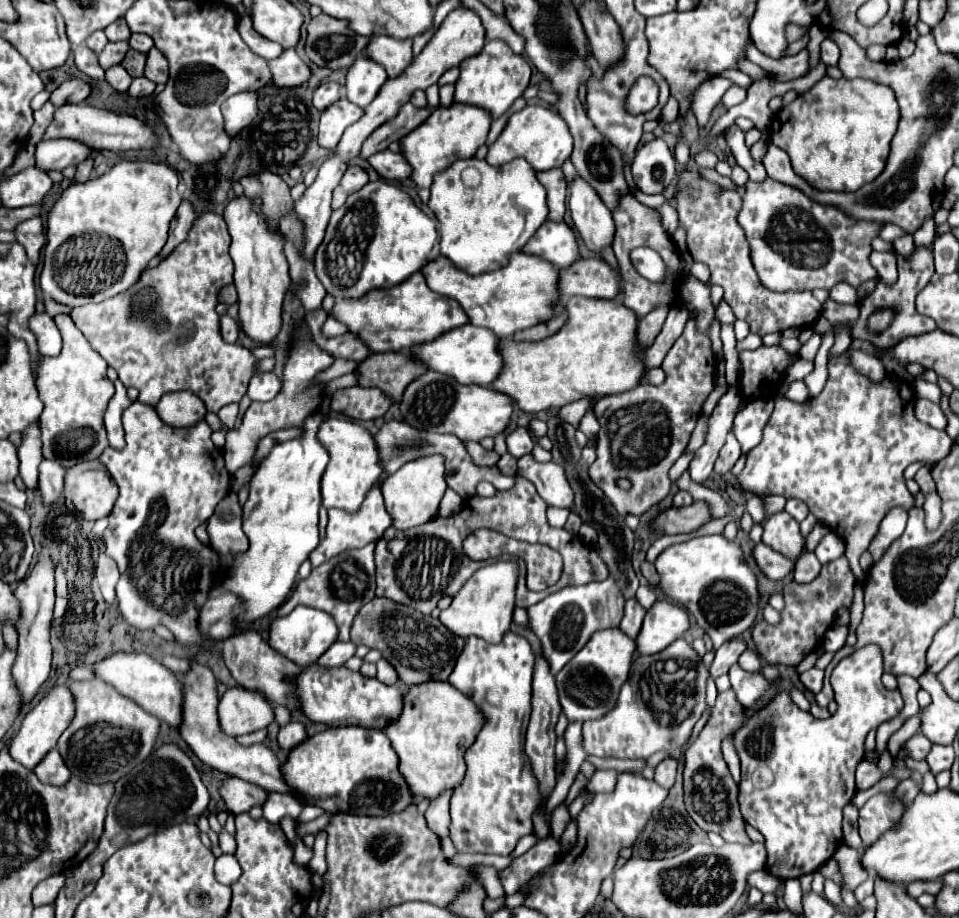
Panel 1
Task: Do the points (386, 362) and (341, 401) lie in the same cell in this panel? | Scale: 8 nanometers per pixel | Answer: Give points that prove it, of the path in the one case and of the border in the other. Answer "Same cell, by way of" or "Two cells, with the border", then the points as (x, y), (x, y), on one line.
Two cells, with the border (356, 384), (358, 386), (363, 386), (364, 388), (380, 388), (382, 392), (385, 392), (388, 396), (391, 396), (391, 399), (394, 399), (396, 402)

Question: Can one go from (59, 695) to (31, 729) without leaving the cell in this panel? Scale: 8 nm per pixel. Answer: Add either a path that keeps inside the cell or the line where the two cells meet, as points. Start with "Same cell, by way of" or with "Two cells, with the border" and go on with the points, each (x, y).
Same cell, by way of (46, 716)

